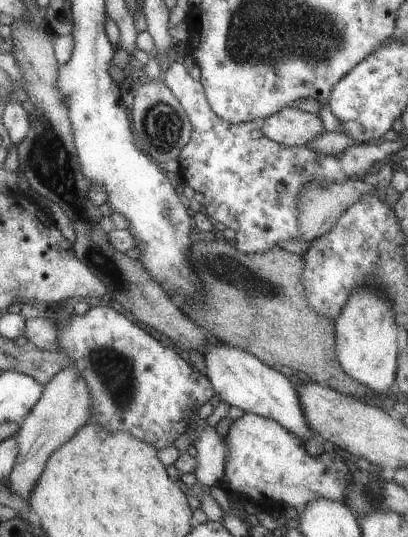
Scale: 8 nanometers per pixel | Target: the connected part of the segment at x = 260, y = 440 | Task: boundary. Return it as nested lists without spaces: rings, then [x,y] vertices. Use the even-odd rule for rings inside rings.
[[[243,413],[232,421],[224,437],[227,456],[219,486],[227,494],[233,492],[235,496],[239,492],[253,498],[259,492],[281,506],[291,506],[297,512],[315,498],[344,504],[343,492],[349,482],[349,470],[335,450],[323,450],[320,455],[311,456],[304,448],[305,440],[297,438],[274,420],[251,413]]]

